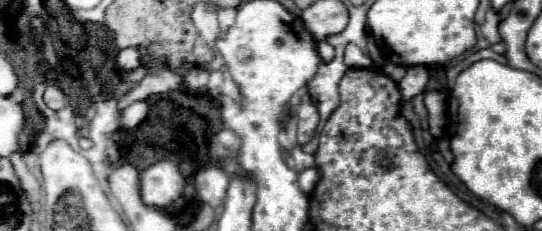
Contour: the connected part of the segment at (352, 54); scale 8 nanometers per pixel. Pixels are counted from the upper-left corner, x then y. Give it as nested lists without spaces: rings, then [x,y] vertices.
[[[349,44],[345,48],[345,64],[353,68],[369,68],[373,66],[373,60],[367,54],[363,54],[355,44]]]

